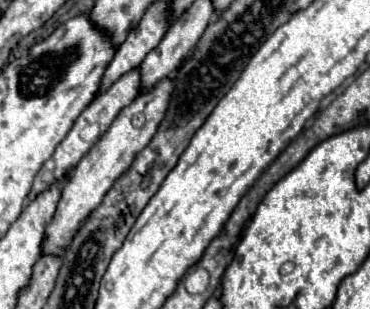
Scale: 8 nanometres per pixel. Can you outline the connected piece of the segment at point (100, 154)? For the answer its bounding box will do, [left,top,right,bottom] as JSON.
[41,77,173,255]

